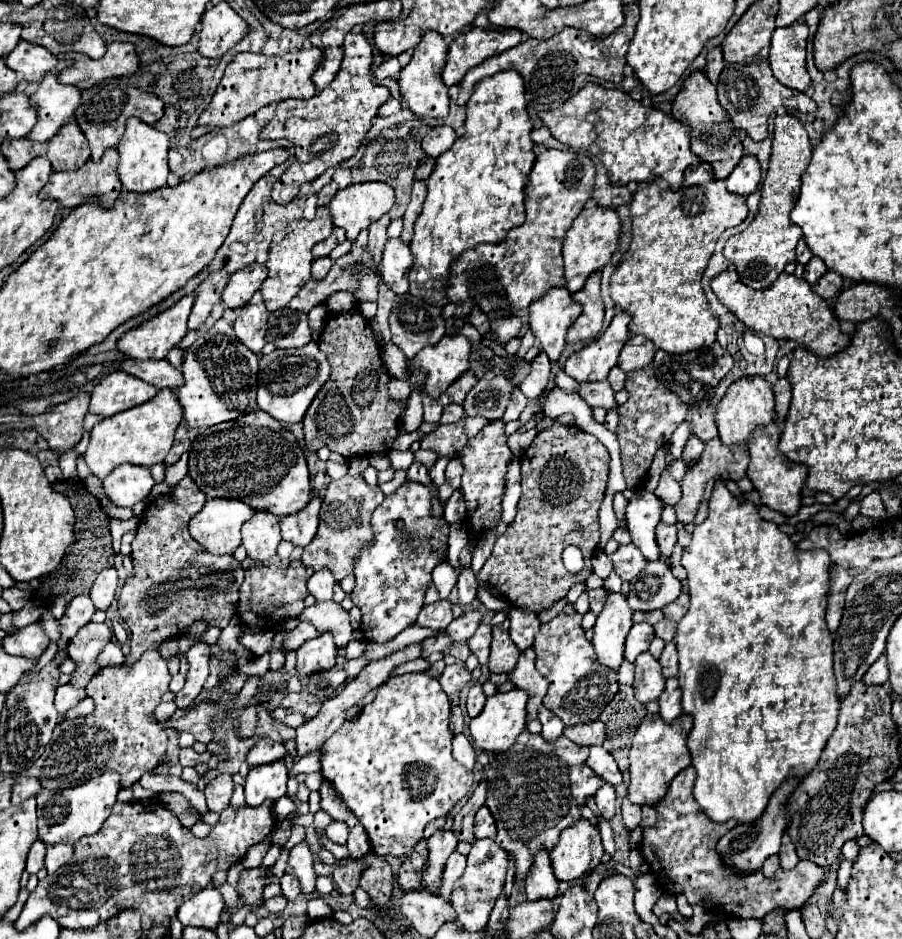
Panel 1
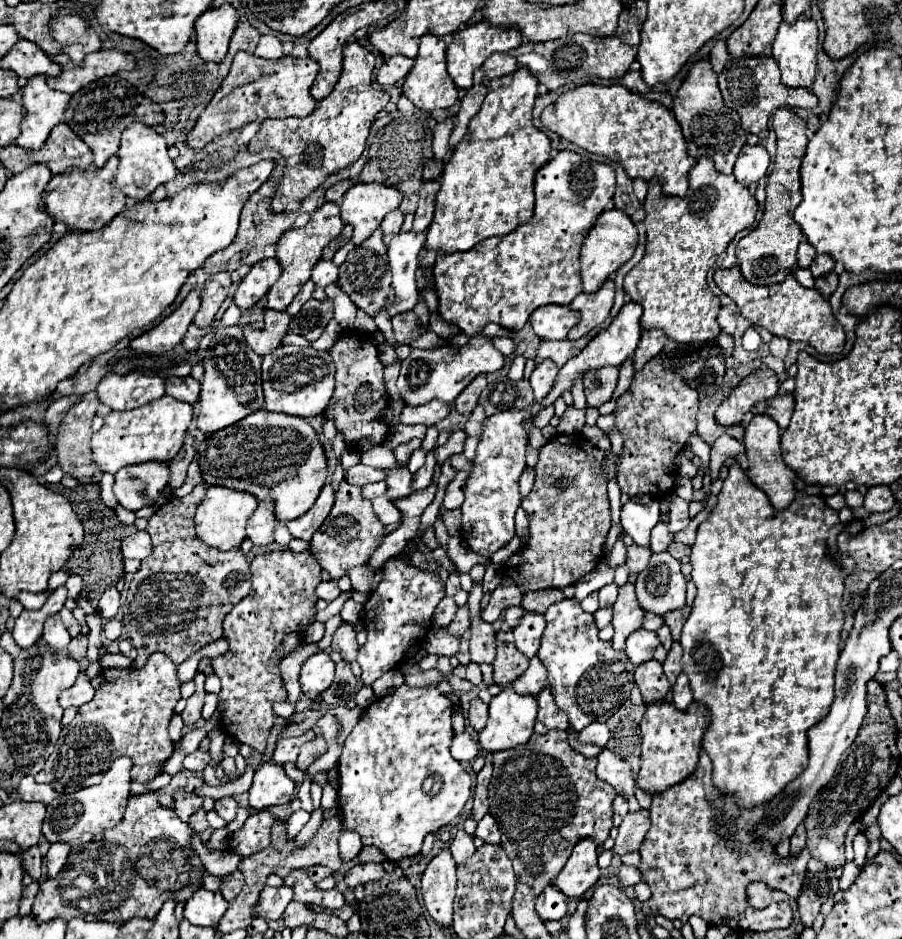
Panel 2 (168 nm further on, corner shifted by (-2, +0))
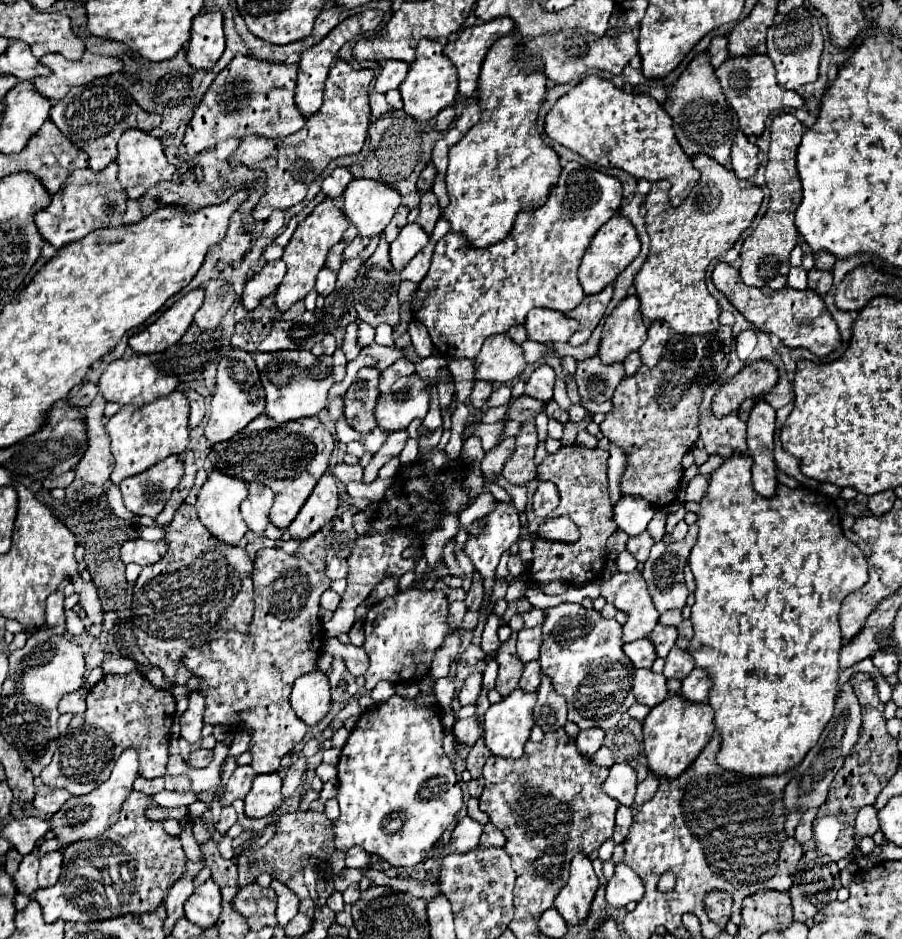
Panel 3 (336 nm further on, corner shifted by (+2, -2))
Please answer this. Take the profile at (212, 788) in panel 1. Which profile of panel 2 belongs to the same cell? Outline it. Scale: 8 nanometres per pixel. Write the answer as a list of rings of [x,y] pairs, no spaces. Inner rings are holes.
[[[222,798],[222,800],[218,800],[218,802],[216,802],[216,808],[214,808],[214,810],[218,812],[218,816],[220,816],[220,818],[224,818],[226,822],[232,822],[232,820],[236,818],[238,804],[236,804],[236,800],[234,800],[234,798]]]

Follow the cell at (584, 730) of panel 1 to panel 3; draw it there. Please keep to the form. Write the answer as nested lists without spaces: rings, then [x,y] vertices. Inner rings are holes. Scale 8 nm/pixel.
[[[590,728],[590,730],[580,730],[576,736],[576,746],[584,756],[592,756],[604,742],[604,732],[600,728]]]

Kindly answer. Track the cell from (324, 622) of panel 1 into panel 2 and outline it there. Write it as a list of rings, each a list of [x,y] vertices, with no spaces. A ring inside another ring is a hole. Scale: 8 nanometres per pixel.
[[[342,624],[334,638],[332,638],[332,650],[336,650],[342,660],[346,662],[354,662],[356,654],[358,654],[358,642],[356,642],[356,632],[350,624]]]

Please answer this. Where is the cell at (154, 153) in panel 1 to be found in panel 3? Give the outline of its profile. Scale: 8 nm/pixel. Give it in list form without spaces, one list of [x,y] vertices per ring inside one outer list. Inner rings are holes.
[[[126,130],[118,142],[118,182],[126,190],[128,198],[142,198],[142,194],[162,180],[170,180],[176,168],[166,160],[158,138],[142,130]]]

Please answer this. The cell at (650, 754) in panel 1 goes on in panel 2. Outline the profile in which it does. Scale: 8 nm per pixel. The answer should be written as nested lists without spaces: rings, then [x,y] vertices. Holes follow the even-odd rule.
[[[658,700],[646,706],[646,714],[642,718],[642,768],[638,772],[636,784],[650,792],[658,794],[674,784],[686,780],[698,764],[698,752],[702,748],[702,736],[710,724],[710,712],[704,704],[692,702],[686,710],[678,710],[672,702]]]

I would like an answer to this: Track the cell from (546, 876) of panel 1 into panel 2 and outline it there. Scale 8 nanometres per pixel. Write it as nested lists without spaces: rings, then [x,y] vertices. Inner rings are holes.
[[[544,888],[544,892],[536,900],[536,912],[546,920],[562,920],[566,916],[566,896],[556,888]]]

